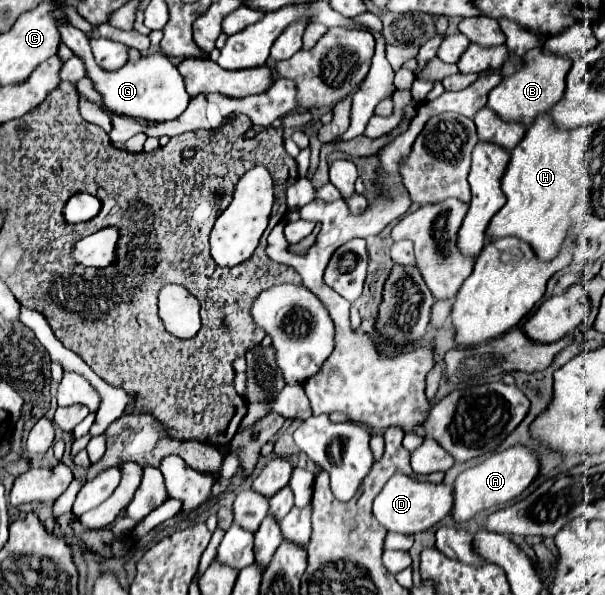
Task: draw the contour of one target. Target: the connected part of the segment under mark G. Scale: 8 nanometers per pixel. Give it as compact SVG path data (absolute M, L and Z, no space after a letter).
M61 20L57 22L59 32L63 42L77 54L83 58L85 66L87 66L87 76L93 80L95 88L103 94L103 106L115 114L125 114L125 116L141 116L153 122L167 122L167 120L175 120L179 114L183 114L183 110L189 104L189 94L185 92L185 84L183 84L183 76L179 74L177 66L161 52L143 56L139 62L131 62L125 64L123 68L115 70L115 72L103 72L95 62L93 62L93 54L91 54L91 46L89 46L89 38L75 28L71 22Z

